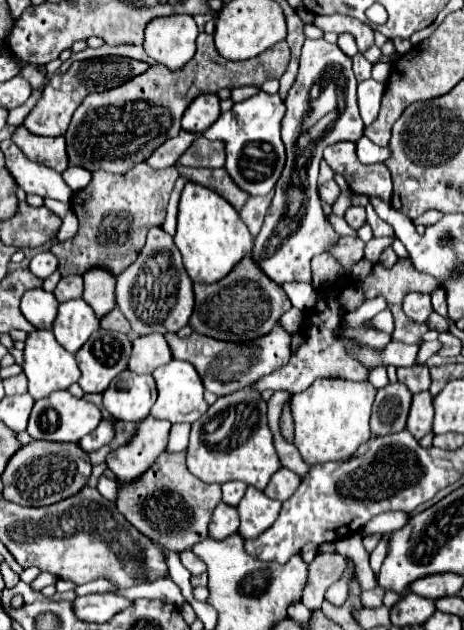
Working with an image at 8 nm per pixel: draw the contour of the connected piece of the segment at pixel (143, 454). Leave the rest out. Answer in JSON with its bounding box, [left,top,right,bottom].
[105,417,171,481]

